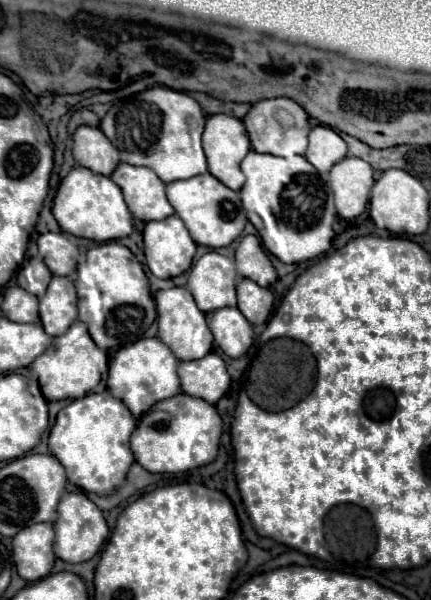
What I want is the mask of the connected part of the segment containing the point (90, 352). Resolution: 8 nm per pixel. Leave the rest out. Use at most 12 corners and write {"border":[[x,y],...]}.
{"border":[[77,320],[31,364],[47,400],[83,398],[107,352]]}

